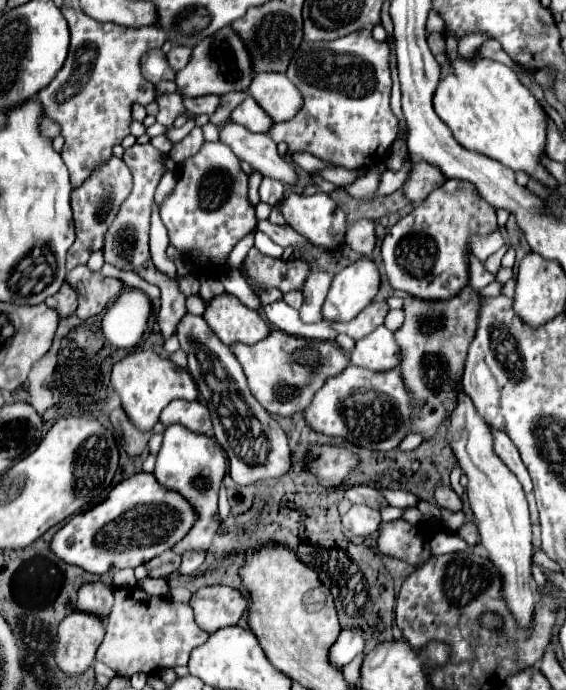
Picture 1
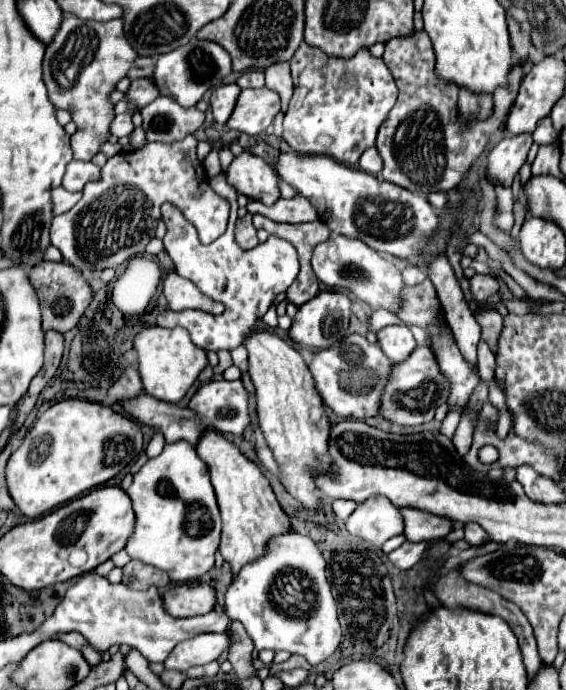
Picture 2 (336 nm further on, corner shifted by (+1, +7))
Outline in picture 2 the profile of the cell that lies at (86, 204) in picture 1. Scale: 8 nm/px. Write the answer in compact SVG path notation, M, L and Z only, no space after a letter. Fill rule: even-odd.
M71 160L67 164L62 180L62 186L69 191L81 190L89 181L95 181L99 178L99 166L93 162L83 162L83 160ZM79 186L82 186L79 188Z

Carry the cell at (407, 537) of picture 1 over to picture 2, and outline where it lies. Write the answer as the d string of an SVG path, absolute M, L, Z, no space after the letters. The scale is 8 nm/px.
M405 542L401 548L393 550L387 558L389 562L399 568L399 570L409 570L413 564L417 564L421 560L425 552L425 544L415 544L415 542Z

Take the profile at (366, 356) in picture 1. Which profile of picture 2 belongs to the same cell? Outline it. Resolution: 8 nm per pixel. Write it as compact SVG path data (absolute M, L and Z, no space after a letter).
M387 326L377 332L377 342L387 358L403 362L415 350L415 338L407 326Z

